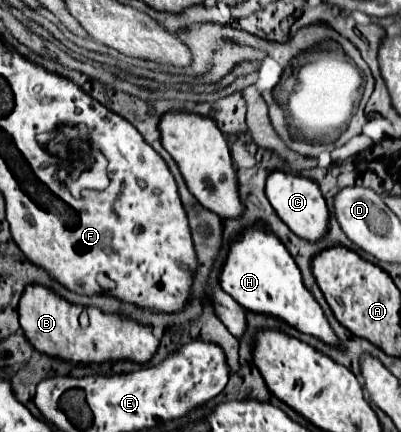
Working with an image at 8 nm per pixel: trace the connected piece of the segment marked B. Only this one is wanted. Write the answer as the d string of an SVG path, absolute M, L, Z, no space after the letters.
M28 285L20 297L20 325L28 343L48 355L62 361L78 363L108 363L108 361L134 361L148 363L158 349L158 339L152 335L150 327L142 327L134 319L108 315L100 309L70 305L54 291L42 285Z

